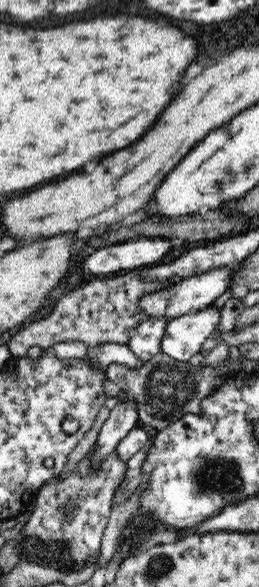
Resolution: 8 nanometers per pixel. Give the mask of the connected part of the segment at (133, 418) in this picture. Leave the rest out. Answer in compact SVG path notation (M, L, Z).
M121 397L118 404L110 411L98 434L95 442L97 447L89 460L91 468L94 470L111 453L115 453L121 439L133 428L139 427L138 424L137 402L130 397Z

